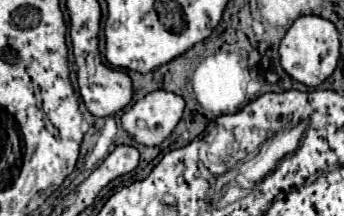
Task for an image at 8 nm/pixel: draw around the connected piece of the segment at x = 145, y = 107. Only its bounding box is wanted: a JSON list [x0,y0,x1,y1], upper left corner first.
[122,90,184,146]

